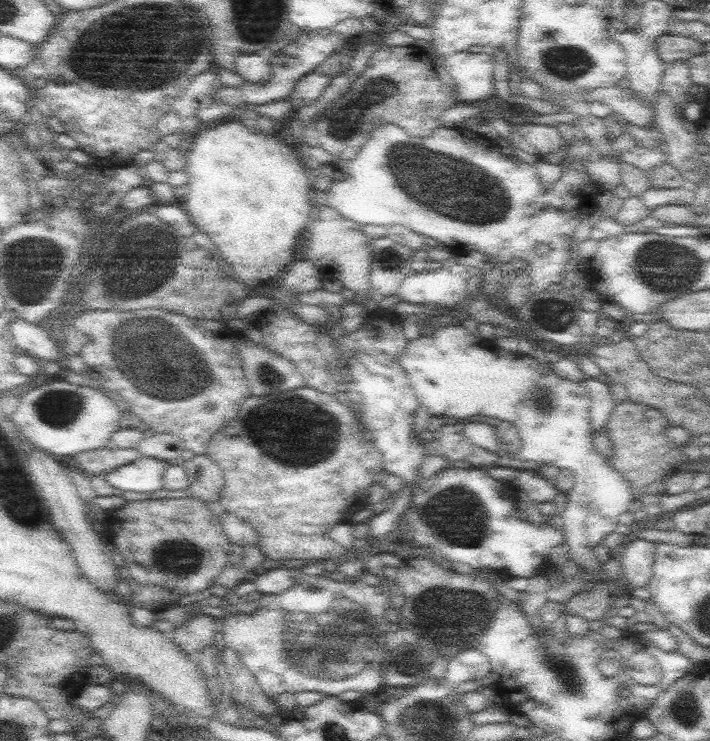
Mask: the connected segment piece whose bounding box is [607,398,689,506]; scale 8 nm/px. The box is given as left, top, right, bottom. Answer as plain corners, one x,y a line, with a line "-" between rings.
629,398
615,405
608,420
607,428
614,446
609,462
630,482
634,506
647,494
649,484
661,480
668,472
674,474
680,462
689,460
682,449
684,444
680,445
666,436
670,427
669,419
662,410
644,404
634,404

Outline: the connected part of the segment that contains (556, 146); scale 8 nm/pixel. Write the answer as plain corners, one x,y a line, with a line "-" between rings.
539,122
538,124
528,124
528,126
518,125
516,129
530,145
539,150
541,156
556,153
565,144
564,135
556,127
556,122

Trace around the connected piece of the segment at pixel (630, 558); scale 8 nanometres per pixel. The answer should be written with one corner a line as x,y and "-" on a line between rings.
636,539
623,546
621,558
624,579
632,592
646,587
653,575
654,555
644,556
644,540

